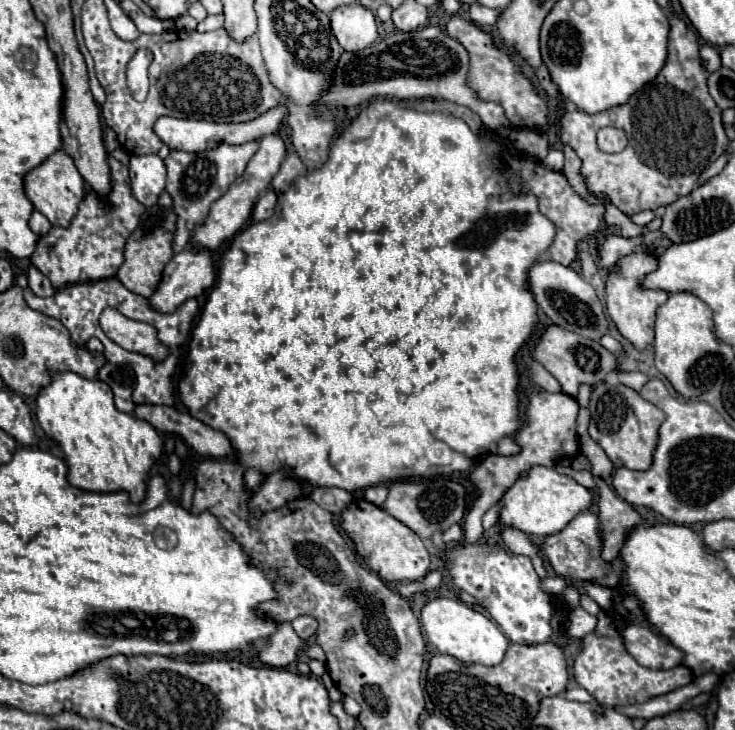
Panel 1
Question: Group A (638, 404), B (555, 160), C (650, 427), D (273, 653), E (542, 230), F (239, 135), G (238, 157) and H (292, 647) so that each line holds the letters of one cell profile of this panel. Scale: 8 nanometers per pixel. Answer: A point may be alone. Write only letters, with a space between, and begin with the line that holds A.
A C
B
D H
E
F
G

